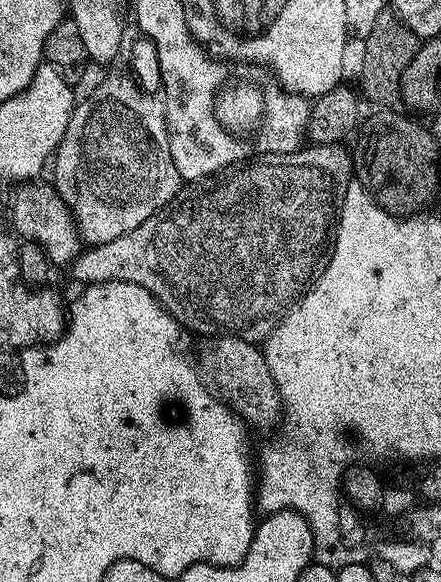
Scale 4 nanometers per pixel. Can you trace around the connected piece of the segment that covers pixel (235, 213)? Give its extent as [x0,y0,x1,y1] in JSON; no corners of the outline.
[69,143,353,344]

